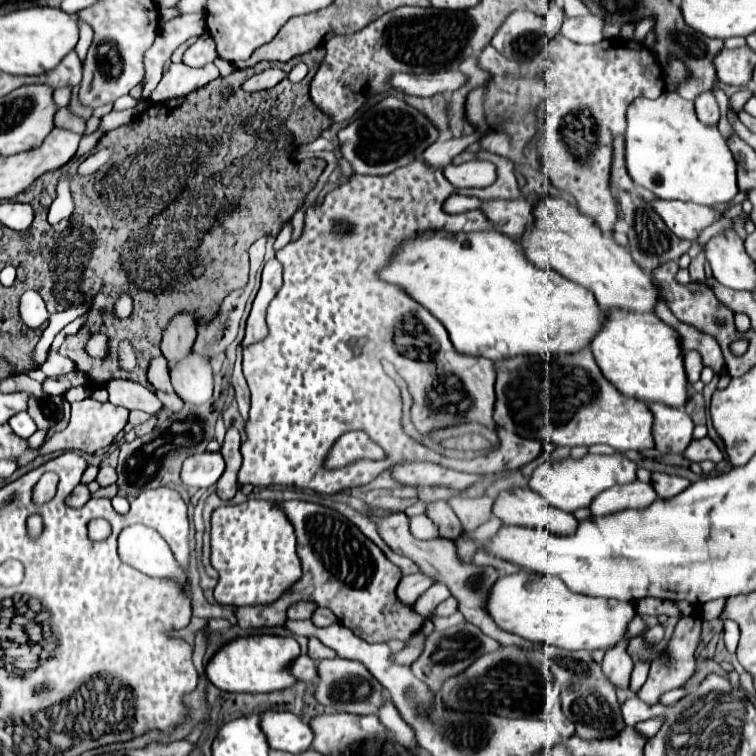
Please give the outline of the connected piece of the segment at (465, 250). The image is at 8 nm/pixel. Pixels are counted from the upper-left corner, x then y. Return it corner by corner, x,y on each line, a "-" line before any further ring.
497,230
485,232
427,232
421,238
411,238
399,250
393,262
381,270
381,278
399,284
411,298
423,304
447,328
457,352
505,360
517,354
577,354
589,348
589,340
605,326
607,310
597,306
595,296
557,274
551,268
539,268
527,260
521,244

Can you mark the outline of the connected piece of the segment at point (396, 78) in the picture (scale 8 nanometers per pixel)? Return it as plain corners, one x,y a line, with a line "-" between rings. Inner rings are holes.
445,70
435,74
393,74
387,78
387,84
397,94
409,96
433,96
457,90
465,82
465,76
459,70

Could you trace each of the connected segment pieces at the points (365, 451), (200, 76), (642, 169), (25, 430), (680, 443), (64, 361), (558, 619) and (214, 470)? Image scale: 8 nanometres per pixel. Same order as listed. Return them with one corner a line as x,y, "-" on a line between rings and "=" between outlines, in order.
347,432
343,434
325,458
325,468
343,468
357,460
385,458
383,450
369,440
365,432
=
171,64
167,72
163,72
161,82
157,88
149,94
151,102
163,102
167,98
189,94
207,82
215,80
219,76
219,70
215,64
207,64
203,68
189,68
185,64
=
663,92
659,98
635,98
627,110
627,132
625,132
625,148
627,148
627,170
629,176
643,188
651,190
655,196
663,200
681,200
695,202
703,206
719,206
729,204
739,192
737,186
737,168
731,150
727,148
725,138
719,134
717,126
703,126
697,116
693,102
683,100
675,92
=
15,414
13,418
9,418
9,426
13,428
13,432
19,438
29,438
37,430
37,426
29,414
=
651,404
649,406
655,424
653,424
653,438
655,450
661,454
683,454
689,442
693,440
693,420
685,414
685,408
671,408
665,404
=
61,330
55,340
53,340
53,346
49,350
49,358
47,362
41,366
41,370
47,374
47,376
59,376
59,374
67,374
67,372
73,372
75,370
75,364
71,362
67,356
59,354
59,346
65,342
65,332
=
537,572
501,576
489,596
489,614
495,624
531,642
543,642
563,650
609,650
625,640
627,626
637,616
635,604
615,598
593,598
571,592
563,580
=
193,454
183,462
181,480
185,486
191,488
209,488
219,480
223,474
223,458
217,456
205,456
205,454

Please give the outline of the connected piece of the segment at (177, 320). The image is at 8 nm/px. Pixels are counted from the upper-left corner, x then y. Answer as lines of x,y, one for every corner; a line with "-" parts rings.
183,314
173,318
173,322
163,332
163,342
161,342
161,350
169,366
175,366
181,358
191,354
195,336
197,336
197,326
193,316

